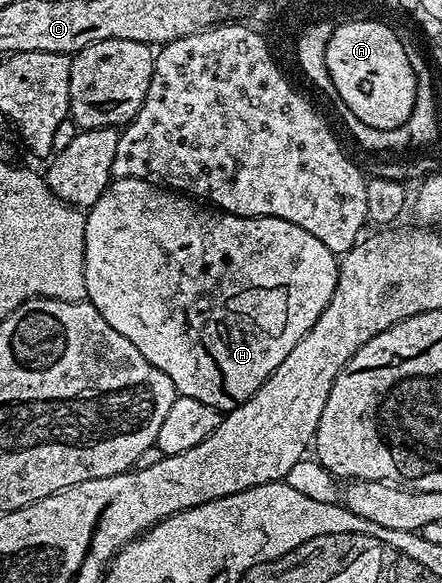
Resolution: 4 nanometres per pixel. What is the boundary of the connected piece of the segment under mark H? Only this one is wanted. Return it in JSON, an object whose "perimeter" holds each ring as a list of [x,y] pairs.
{"perimeter":[[[117,178],[107,185],[105,192],[87,211],[85,224],[85,288],[86,301],[91,302],[109,320],[110,326],[117,328],[153,368],[161,368],[169,380],[173,380],[176,391],[184,398],[201,400],[201,404],[209,404],[221,412],[236,410],[245,400],[249,400],[269,380],[269,376],[297,348],[297,340],[317,324],[321,312],[329,304],[339,279],[339,258],[313,232],[305,232],[305,228],[297,228],[297,224],[289,224],[289,220],[280,218],[246,218],[226,213],[207,204],[200,204],[182,193],[164,188],[154,181],[145,178]]]}

